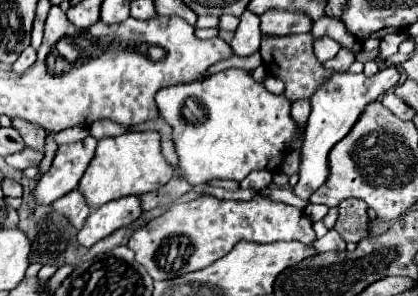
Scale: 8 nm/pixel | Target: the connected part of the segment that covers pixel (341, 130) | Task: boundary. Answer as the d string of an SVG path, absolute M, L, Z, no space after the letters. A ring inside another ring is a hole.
M395 67L383 69L373 77L365 77L363 73L353 75L353 73L337 73L333 75L325 85L321 85L317 89L317 93L311 97L311 115L305 127L305 143L303 143L303 159L301 159L301 171L299 171L299 183L293 187L293 193L309 199L311 193L315 191L315 187L319 187L319 183L323 183L329 175L329 151L333 149L335 143L339 143L357 123L357 119L361 117L363 109L367 103L377 101L379 95L383 95L385 91L393 89L399 81L399 71Z

